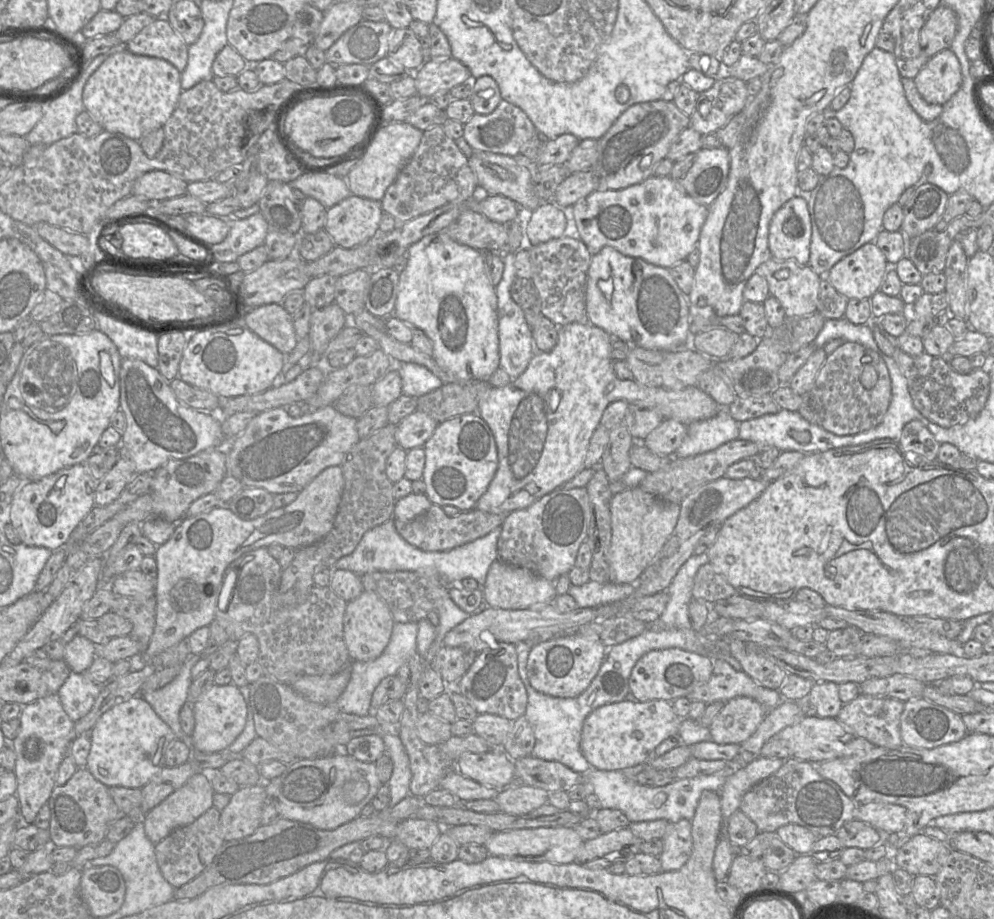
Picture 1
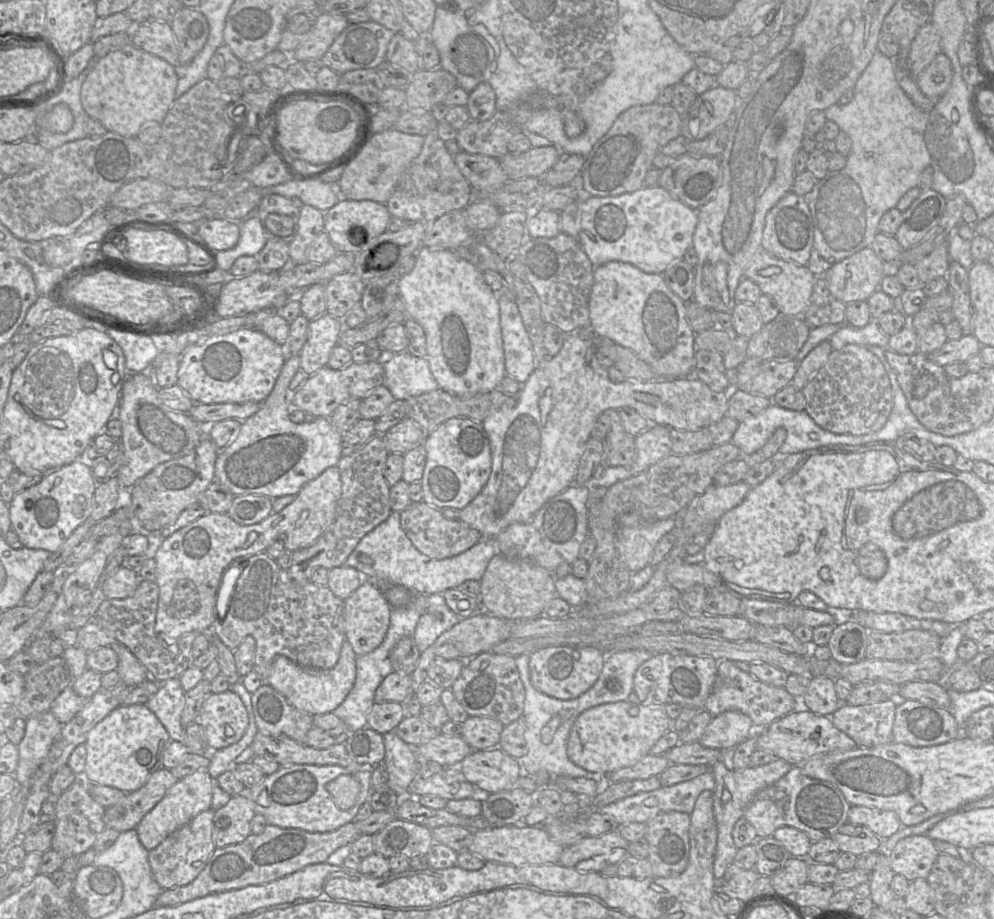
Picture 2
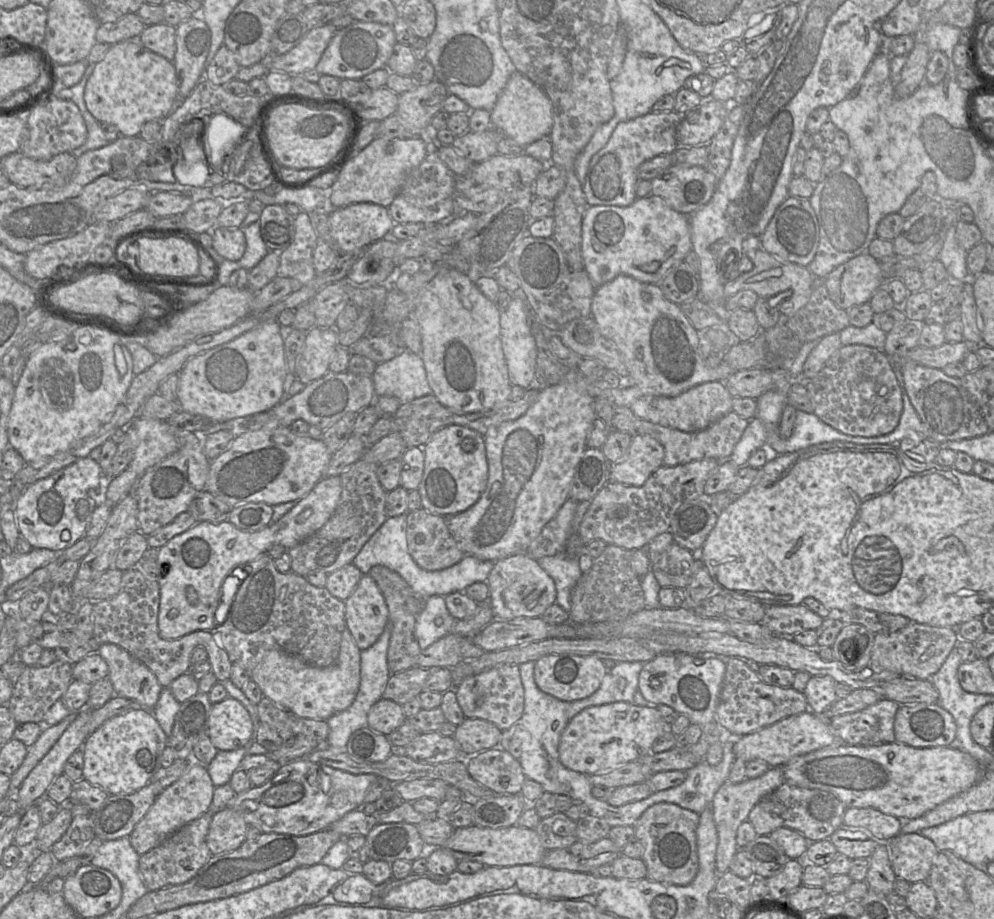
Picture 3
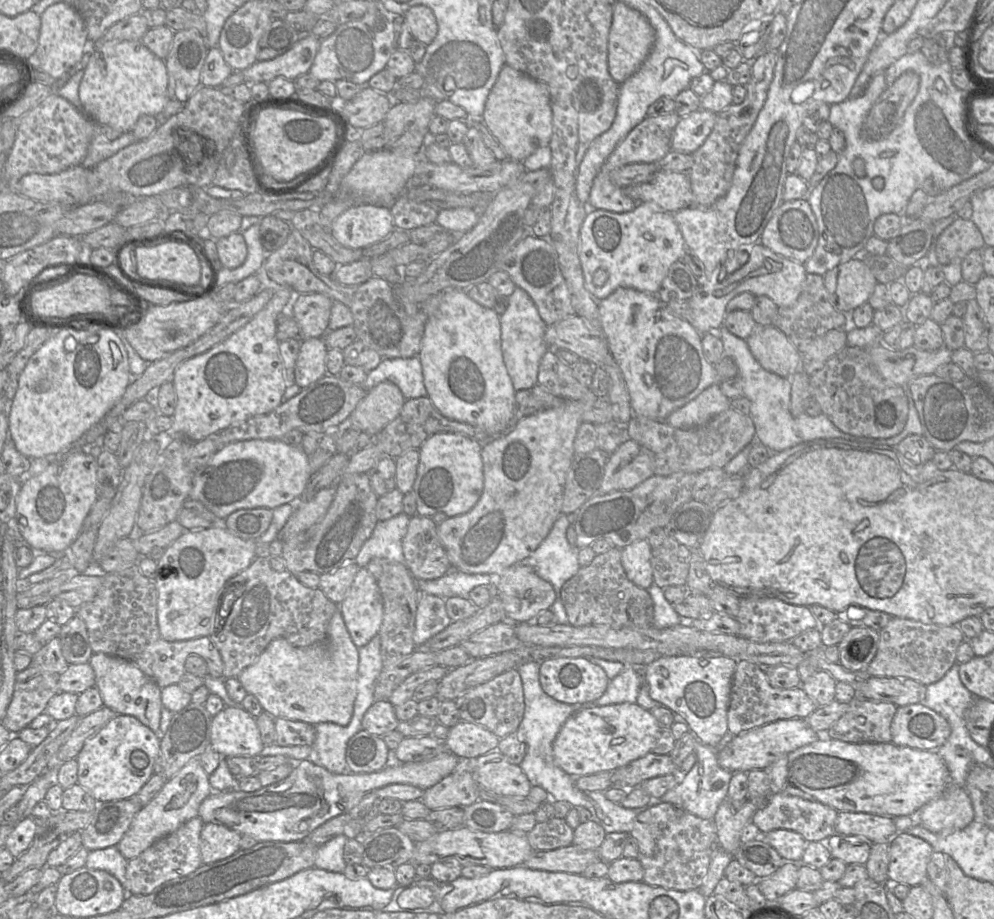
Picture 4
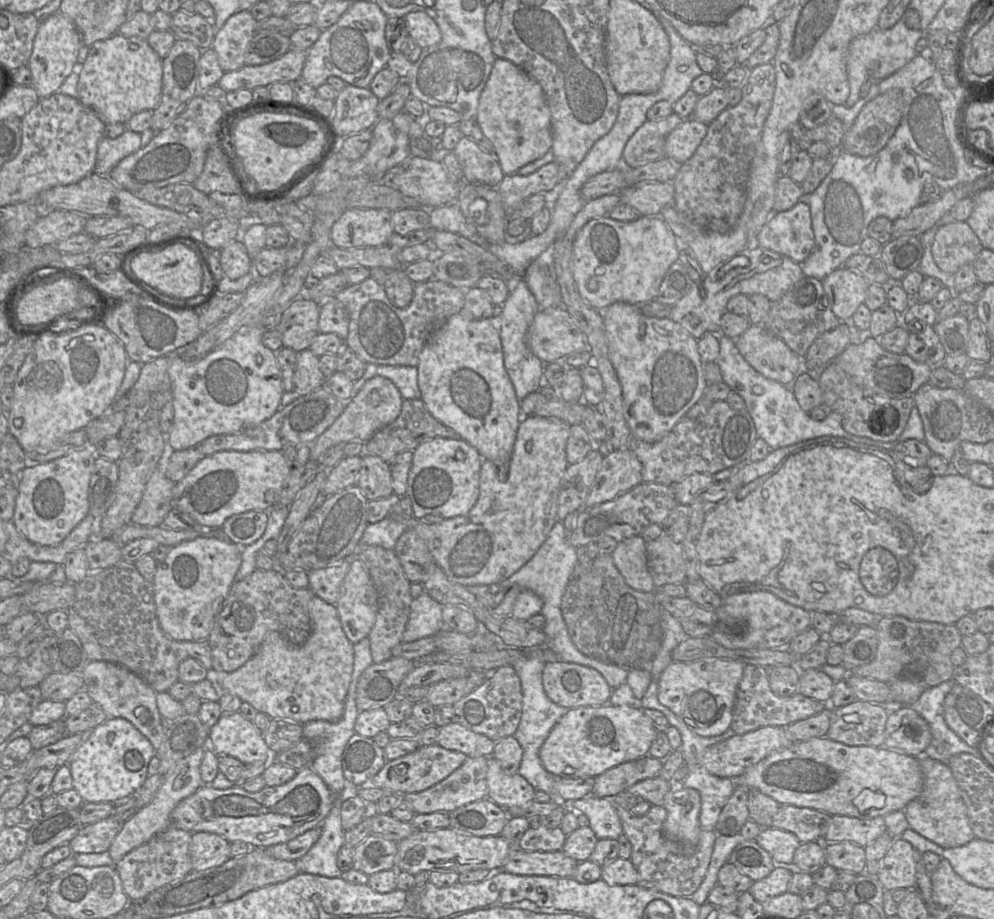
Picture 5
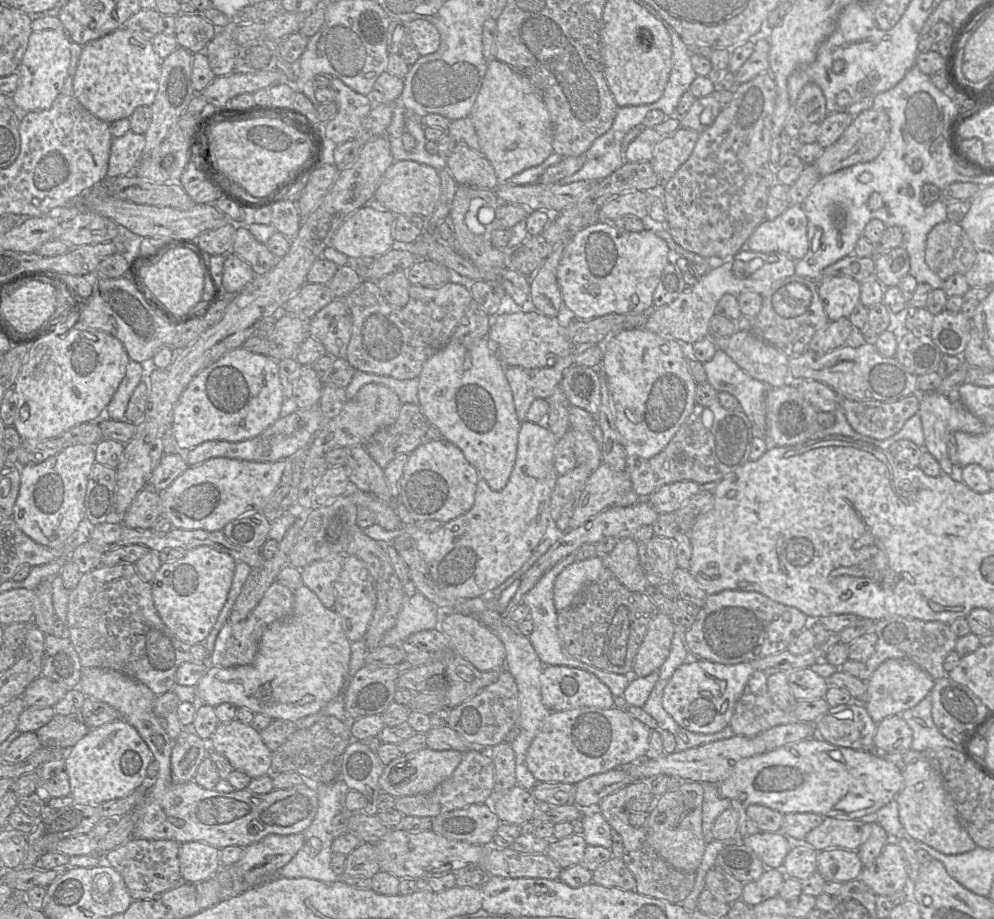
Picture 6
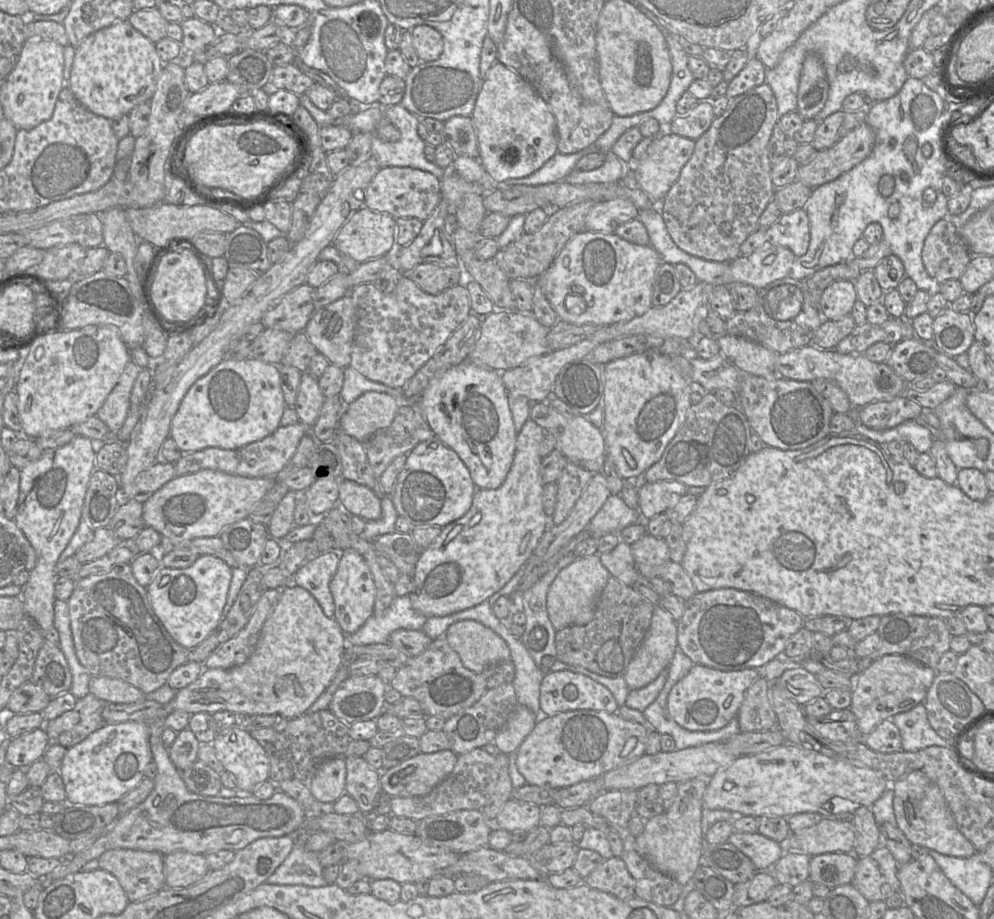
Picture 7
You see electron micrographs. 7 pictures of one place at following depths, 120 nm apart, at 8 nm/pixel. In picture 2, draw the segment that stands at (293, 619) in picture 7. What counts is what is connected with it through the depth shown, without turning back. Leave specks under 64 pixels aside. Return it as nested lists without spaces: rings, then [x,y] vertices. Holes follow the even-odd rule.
[[[345,640],[340,657],[331,669],[314,669],[299,666],[284,655],[277,655],[272,663],[271,674],[266,683],[281,693],[296,709],[312,716],[334,711],[345,700],[356,681],[356,661],[351,644]]]

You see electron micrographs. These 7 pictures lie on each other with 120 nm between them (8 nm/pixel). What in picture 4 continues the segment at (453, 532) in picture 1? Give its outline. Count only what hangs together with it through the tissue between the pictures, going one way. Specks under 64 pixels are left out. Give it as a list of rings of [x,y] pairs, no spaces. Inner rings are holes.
[[[410,517],[402,547],[406,566],[415,579],[437,579],[453,569],[431,517]]]

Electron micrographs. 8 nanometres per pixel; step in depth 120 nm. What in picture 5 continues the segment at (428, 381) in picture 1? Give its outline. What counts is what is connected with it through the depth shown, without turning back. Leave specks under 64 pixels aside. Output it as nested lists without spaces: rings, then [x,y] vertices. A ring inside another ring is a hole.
[[[367,364],[363,376],[354,382],[352,397],[357,395],[364,384],[375,376],[391,380],[399,389],[403,399],[420,399],[421,391],[418,386],[418,368],[416,366],[393,366]]]

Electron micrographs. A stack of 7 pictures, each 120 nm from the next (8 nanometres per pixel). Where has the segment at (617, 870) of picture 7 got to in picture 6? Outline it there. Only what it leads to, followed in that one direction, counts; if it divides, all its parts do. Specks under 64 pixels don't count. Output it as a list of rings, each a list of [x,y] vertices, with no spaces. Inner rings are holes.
[[[614,856],[592,872],[592,882],[626,891],[636,888],[636,880],[632,872],[622,858]]]

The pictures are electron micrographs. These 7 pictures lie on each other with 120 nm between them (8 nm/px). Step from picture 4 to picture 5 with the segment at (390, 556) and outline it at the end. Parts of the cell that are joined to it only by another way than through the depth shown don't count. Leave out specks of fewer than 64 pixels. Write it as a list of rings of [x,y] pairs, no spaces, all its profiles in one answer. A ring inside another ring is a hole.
[[[387,516],[377,523],[367,525],[358,547],[377,545],[385,549],[394,550],[399,537],[407,529],[403,523]]]

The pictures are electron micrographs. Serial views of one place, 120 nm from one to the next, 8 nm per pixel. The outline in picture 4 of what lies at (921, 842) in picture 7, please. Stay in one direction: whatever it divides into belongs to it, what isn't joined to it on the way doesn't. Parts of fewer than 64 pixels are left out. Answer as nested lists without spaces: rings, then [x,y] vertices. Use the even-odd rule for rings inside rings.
[[[949,783],[941,795],[916,812],[915,819],[933,833],[950,834],[974,821],[974,808],[965,788]]]

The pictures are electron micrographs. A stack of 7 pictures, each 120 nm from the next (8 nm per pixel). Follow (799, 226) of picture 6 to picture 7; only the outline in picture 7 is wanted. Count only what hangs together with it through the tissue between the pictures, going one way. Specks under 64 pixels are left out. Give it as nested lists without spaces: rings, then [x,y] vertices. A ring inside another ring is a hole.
[[[804,208],[782,214],[768,229],[758,228],[740,246],[741,255],[747,256],[764,245],[788,248],[796,257],[804,255],[809,247],[809,218]]]

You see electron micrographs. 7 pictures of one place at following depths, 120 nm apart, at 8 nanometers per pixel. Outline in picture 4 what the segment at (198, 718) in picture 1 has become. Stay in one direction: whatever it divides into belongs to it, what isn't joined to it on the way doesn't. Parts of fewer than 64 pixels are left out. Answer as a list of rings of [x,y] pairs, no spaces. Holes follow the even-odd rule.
[[[226,706],[213,717],[210,744],[222,757],[259,756],[264,747],[256,718],[241,706]]]

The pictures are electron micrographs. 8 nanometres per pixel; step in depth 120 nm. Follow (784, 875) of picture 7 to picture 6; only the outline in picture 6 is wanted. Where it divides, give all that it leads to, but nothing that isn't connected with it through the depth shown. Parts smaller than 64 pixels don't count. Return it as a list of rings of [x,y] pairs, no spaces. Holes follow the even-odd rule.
[[[805,842],[794,843],[782,865],[787,877],[805,880],[817,871],[817,850]]]

